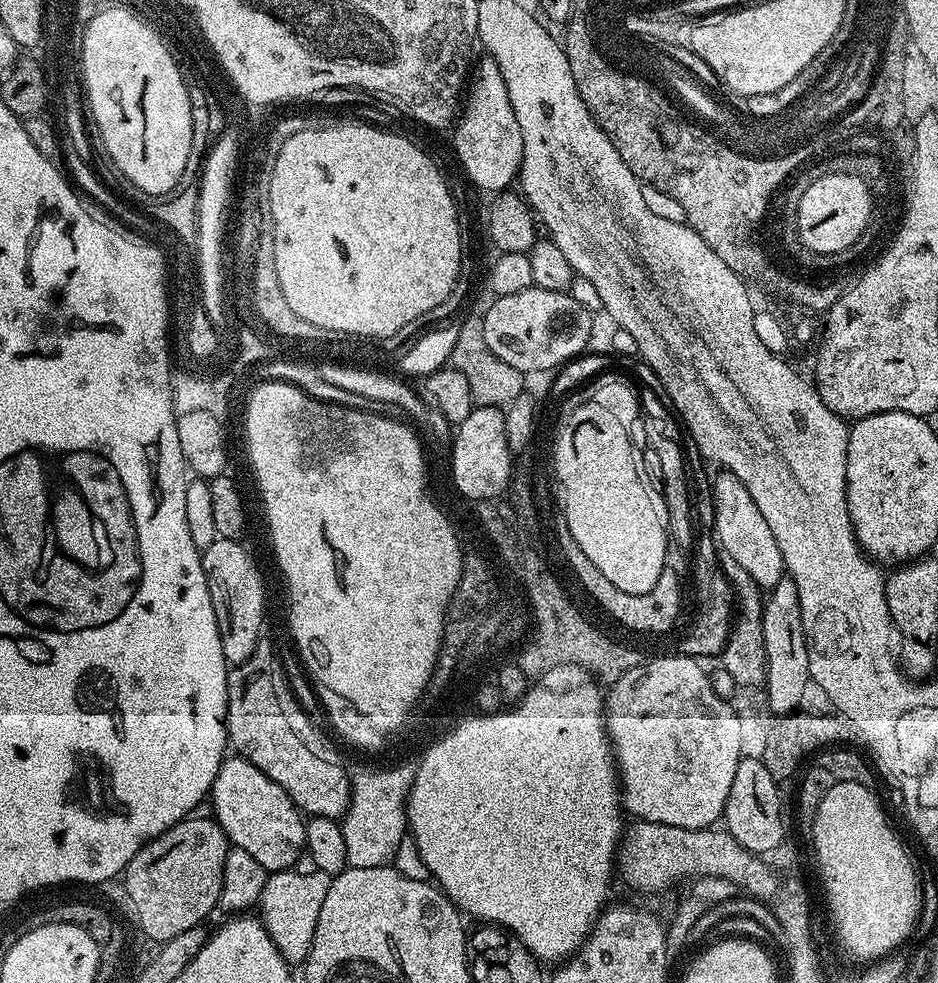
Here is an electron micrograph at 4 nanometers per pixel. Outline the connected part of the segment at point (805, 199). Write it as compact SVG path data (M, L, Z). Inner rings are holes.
M825 171L820 175L818 180L806 190L805 194L802 195L802 200L798 202L796 228L799 236L799 243L803 245L805 249L814 252L847 253L849 251L848 247L867 230L868 219L874 216L874 201L872 202L872 196L874 196L873 189L864 176L830 174Z

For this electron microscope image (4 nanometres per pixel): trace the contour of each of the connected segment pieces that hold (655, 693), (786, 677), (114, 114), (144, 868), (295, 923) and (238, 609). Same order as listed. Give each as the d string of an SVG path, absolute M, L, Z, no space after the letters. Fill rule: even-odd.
M667 655L647 659L638 667L627 671L610 687L605 701L605 727L608 729L608 741L612 744L612 755L618 769L620 791L622 793L622 807L629 817L646 822L662 822L666 826L682 826L683 828L710 828L723 817L726 798L730 794L730 786L734 782L734 770L738 770L740 755L739 742L740 717L735 707L727 700L722 700L714 694L709 673L699 665L695 657L683 655Z
M785 574L770 589L769 600L762 604L762 638L765 639L765 678L763 699L769 713L787 716L797 711L810 689L808 675L808 655L806 654L806 634L802 630L802 606L798 602L798 590L792 577Z
M105 6L100 8L96 15L92 17L92 21L90 21L88 28L85 30L83 51L79 53L78 60L84 63L82 88L86 93L87 107L90 109L94 122L98 122L98 130L102 130L102 142L106 146L110 158L114 158L114 166L118 166L118 170L122 170L122 174L126 174L126 178L130 182L134 182L134 186L138 186L138 190L146 190L146 194L151 196L167 197L179 185L182 178L182 170L186 170L186 158L190 158L190 138L192 137L188 86L185 83L184 76L180 73L175 58L169 52L169 45L165 43L160 32L151 23L145 22L143 24L130 9Z
M196 814L191 818L179 820L173 828L167 828L161 836L145 844L124 867L122 892L129 896L131 902L134 902L135 909L138 910L140 932L156 940L155 942L163 942L184 933L185 930L201 927L205 923L203 920L212 911L217 911L220 891L223 889L223 867L226 866L230 845L228 835L220 829L215 819L207 819L203 820L200 814Z
M285 870L273 872L267 877L265 888L261 892L258 901L259 915L267 928L274 946L287 960L289 965L300 966L308 959L312 943L314 942L314 930L318 926L318 914L322 911L322 902L326 898L326 890L332 885L330 877L324 872L307 870Z
M217 538L210 547L203 549L200 558L202 570L206 574L206 586L210 590L210 598L218 622L222 654L232 666L246 662L246 658L254 654L256 645L261 643L260 627L264 624L264 580L260 577L260 572L256 569L251 554L242 545L240 540Z

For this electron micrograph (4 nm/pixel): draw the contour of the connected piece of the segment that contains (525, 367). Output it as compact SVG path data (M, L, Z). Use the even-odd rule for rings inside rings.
M533 286L518 294L497 296L491 302L493 304L489 306L488 313L483 313L482 316L486 346L490 346L490 350L494 350L498 358L502 358L502 362L510 362L510 366L514 366L519 372L531 374L544 372L547 368L559 369L587 349L584 347L587 346L588 335L592 332L593 317L568 292L542 290Z

